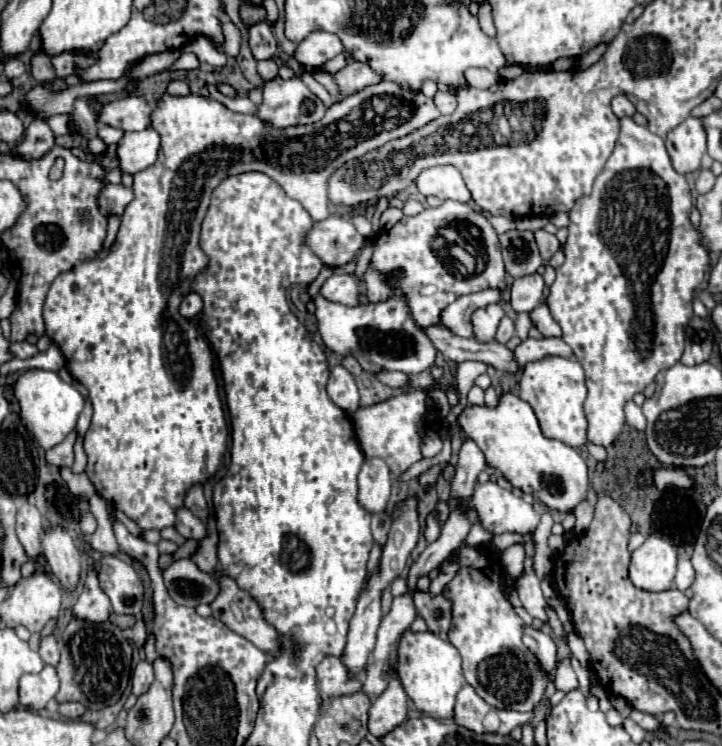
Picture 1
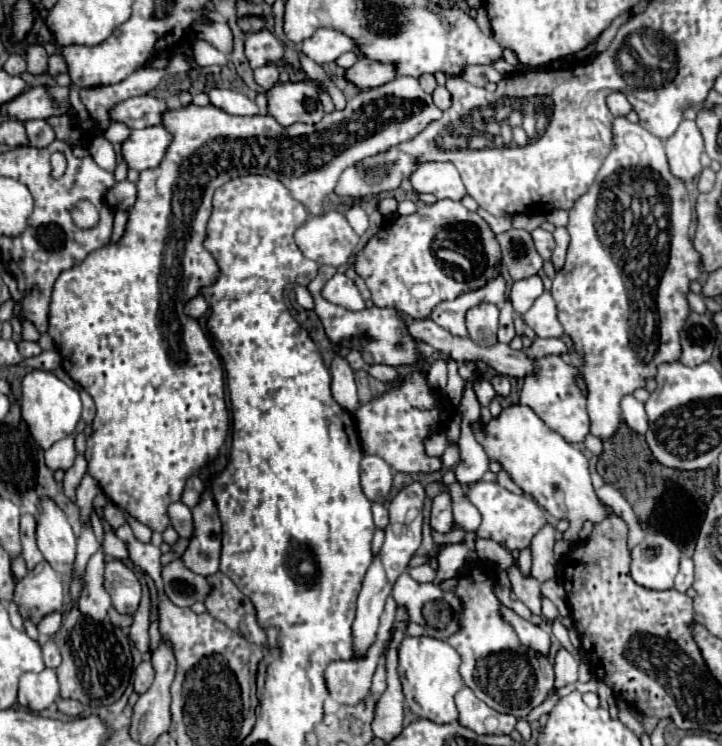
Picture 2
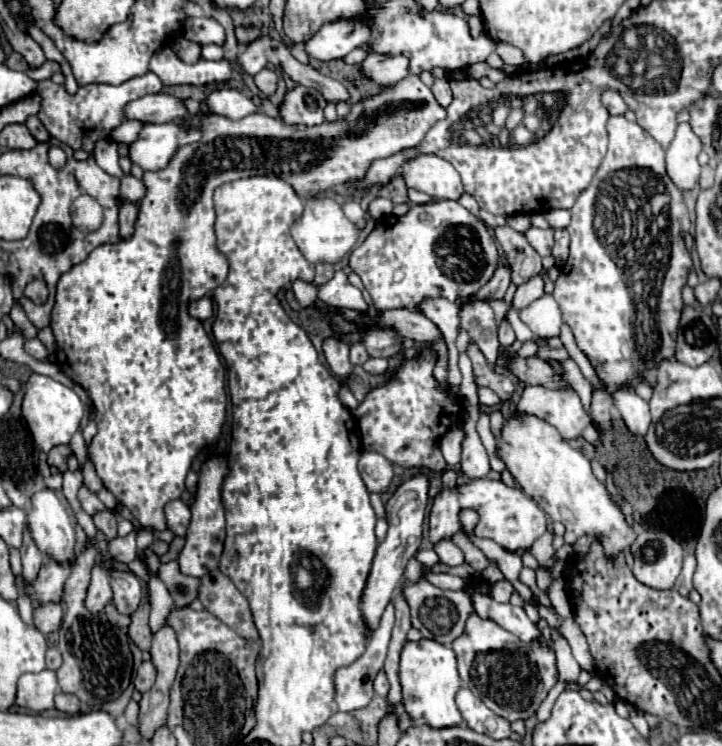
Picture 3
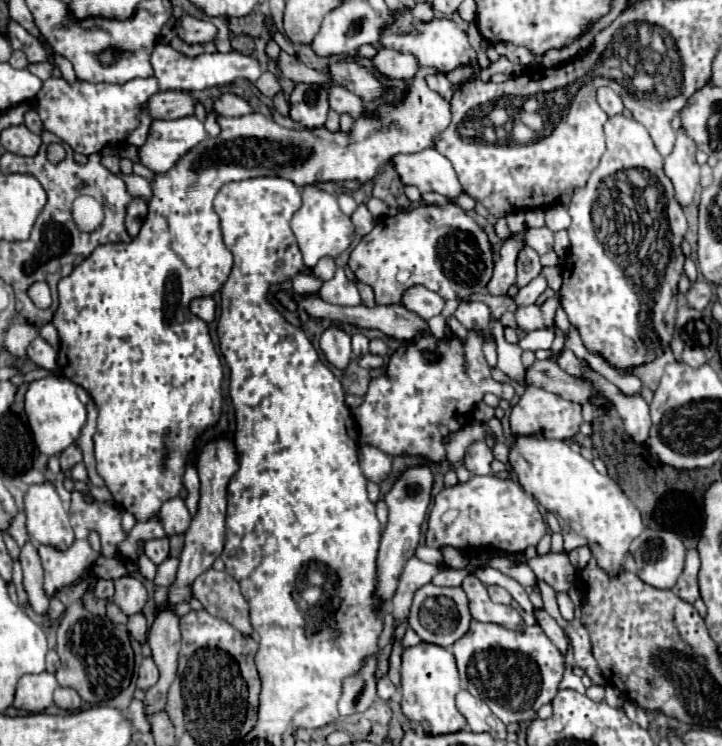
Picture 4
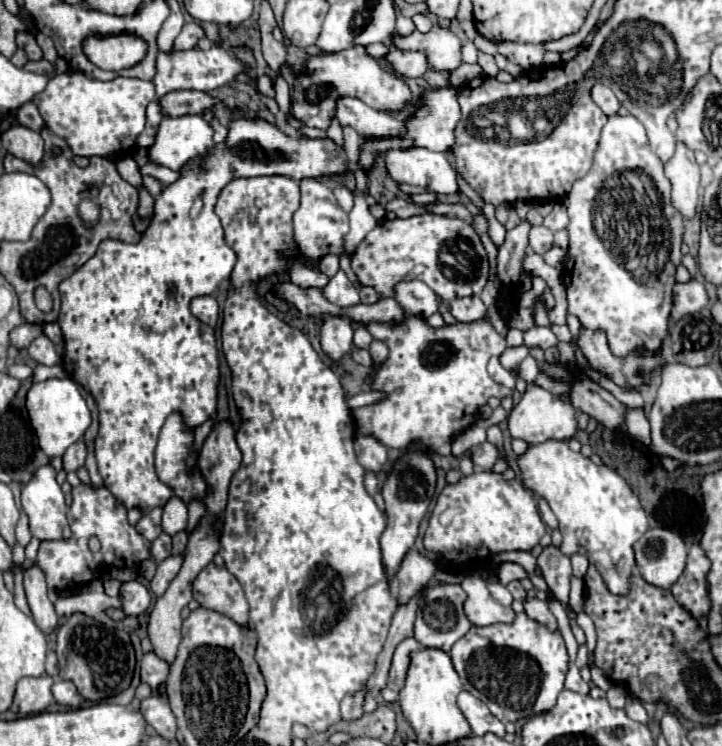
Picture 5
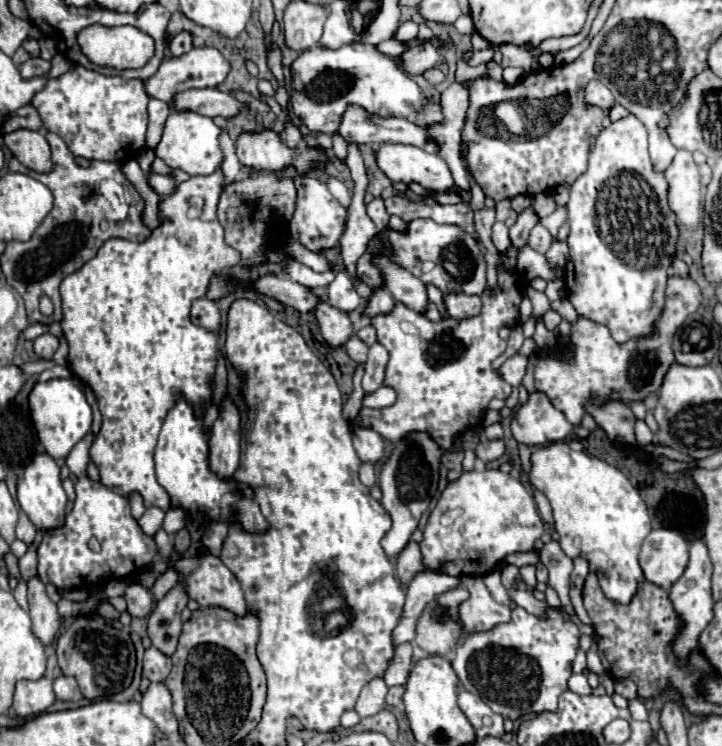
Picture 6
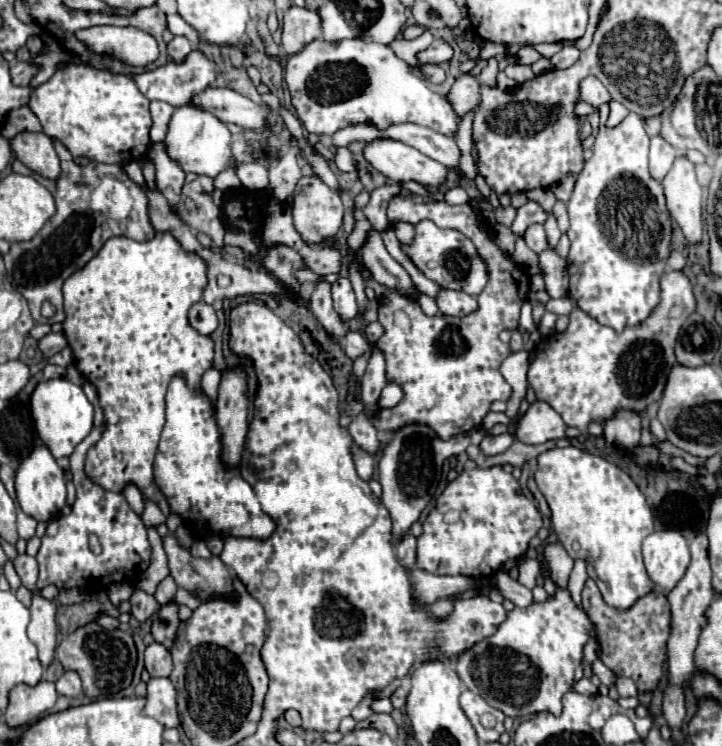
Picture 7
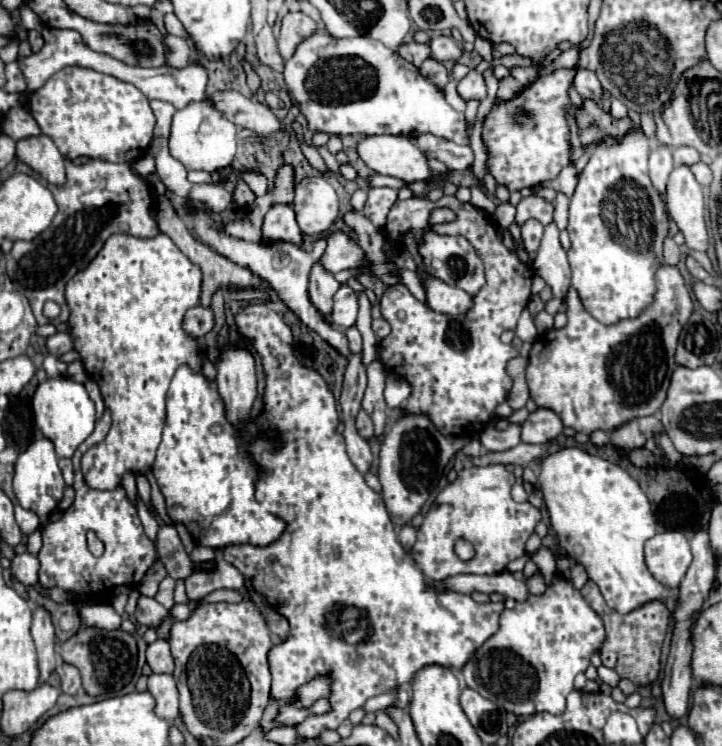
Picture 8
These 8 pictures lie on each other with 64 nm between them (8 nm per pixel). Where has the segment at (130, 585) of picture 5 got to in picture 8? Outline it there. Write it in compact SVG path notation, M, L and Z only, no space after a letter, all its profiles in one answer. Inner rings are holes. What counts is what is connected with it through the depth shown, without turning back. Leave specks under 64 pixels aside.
M140 596L138 598L138 606L136 606L136 620L144 626L152 626L156 628L164 618L166 618L166 608L162 608L162 604L158 604L154 598L148 596Z

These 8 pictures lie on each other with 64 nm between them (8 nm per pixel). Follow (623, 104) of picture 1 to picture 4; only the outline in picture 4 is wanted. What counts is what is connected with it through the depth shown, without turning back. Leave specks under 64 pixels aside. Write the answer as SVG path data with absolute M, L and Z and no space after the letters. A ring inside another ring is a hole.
M598 88L598 104L608 116L622 114L622 110L624 110L620 96L610 88Z

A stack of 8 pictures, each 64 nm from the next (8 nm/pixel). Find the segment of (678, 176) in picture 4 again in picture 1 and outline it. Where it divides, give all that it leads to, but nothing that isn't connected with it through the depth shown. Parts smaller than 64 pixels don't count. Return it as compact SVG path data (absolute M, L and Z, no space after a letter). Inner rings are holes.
M686 118L682 124L678 124L676 128L672 128L666 134L666 150L672 158L672 164L678 172L688 174L688 172L696 172L700 168L700 158L706 152L706 130L702 128L702 118Z

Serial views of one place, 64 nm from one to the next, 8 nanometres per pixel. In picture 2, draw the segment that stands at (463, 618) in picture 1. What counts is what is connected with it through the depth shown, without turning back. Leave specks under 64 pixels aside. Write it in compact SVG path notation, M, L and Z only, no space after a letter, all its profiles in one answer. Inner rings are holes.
M466 558L466 570L458 576L458 584L452 590L462 600L462 628L448 638L462 658L460 674L472 692L490 708L524 718L536 708L548 692L554 688L554 666L548 658L536 654L530 648L520 648L520 640L510 624L502 620L502 602L496 596L496 570L492 564L474 562Z

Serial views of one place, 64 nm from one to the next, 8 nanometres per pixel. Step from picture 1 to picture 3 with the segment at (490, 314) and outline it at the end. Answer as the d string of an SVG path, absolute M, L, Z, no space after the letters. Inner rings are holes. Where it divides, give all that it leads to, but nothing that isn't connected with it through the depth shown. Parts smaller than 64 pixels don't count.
M474 302L462 308L460 312L462 318L462 328L468 332L470 340L474 344L478 344L480 352L486 356L488 364L494 368L496 362L496 354L498 354L498 324L496 324L496 316L494 310L490 308L488 302Z

